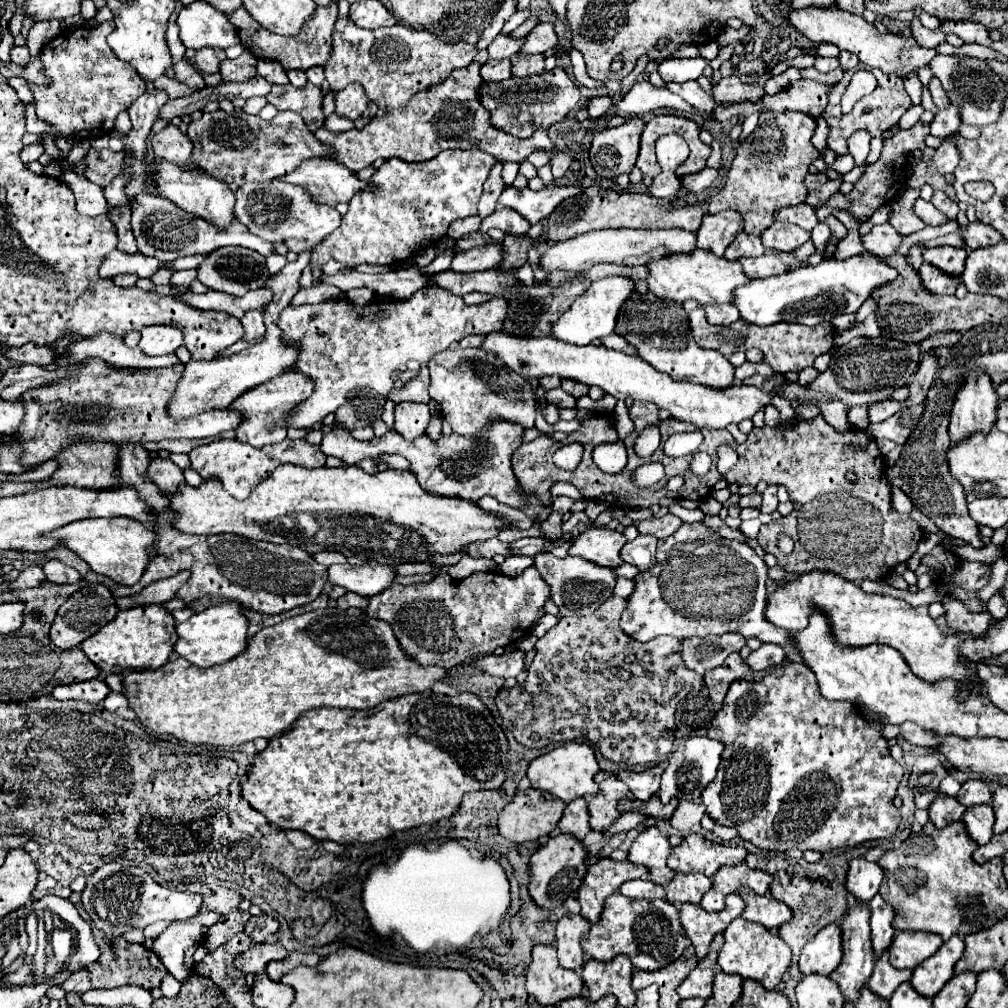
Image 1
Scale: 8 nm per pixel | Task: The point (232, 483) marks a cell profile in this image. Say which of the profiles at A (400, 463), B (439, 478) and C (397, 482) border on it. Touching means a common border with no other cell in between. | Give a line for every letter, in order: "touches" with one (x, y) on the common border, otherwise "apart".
A: apart
B: touches (322, 451)
C: touches (260, 481)

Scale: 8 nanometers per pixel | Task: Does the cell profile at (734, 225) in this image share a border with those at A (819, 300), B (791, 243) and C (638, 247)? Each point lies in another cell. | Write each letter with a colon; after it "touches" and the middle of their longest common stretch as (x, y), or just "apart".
A: apart
B: apart
C: touches (696, 239)

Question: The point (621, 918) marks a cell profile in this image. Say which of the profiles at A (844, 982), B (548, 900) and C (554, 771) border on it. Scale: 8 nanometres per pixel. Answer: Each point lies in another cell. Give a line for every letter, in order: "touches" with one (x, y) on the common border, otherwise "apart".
A: apart
B: apart
C: apart

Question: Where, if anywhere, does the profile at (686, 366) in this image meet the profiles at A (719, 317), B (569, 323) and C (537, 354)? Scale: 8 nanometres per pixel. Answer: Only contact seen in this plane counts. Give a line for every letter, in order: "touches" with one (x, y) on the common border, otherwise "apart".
A: apart
B: touches (620, 309)
C: touches (678, 379)

